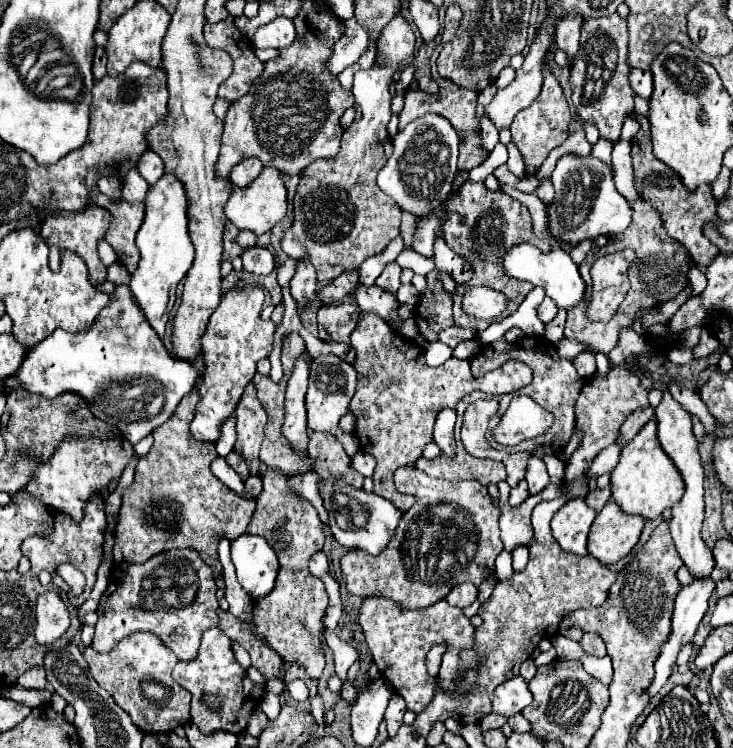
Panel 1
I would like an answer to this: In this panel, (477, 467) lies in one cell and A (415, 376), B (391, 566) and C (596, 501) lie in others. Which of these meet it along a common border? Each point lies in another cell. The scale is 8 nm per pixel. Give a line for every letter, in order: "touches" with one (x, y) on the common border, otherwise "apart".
A: touches (465, 396)
B: touches (446, 479)
C: apart

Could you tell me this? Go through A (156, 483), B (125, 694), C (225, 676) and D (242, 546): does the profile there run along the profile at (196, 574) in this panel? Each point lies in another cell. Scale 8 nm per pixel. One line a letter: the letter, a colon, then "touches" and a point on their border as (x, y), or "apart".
A: touches (183, 547)
B: touches (133, 634)
C: touches (199, 644)
D: apart

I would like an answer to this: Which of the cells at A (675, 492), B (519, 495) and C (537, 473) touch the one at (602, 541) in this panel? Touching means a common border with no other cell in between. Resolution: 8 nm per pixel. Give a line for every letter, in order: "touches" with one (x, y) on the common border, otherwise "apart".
A: touches (627, 512)
B: apart
C: apart

